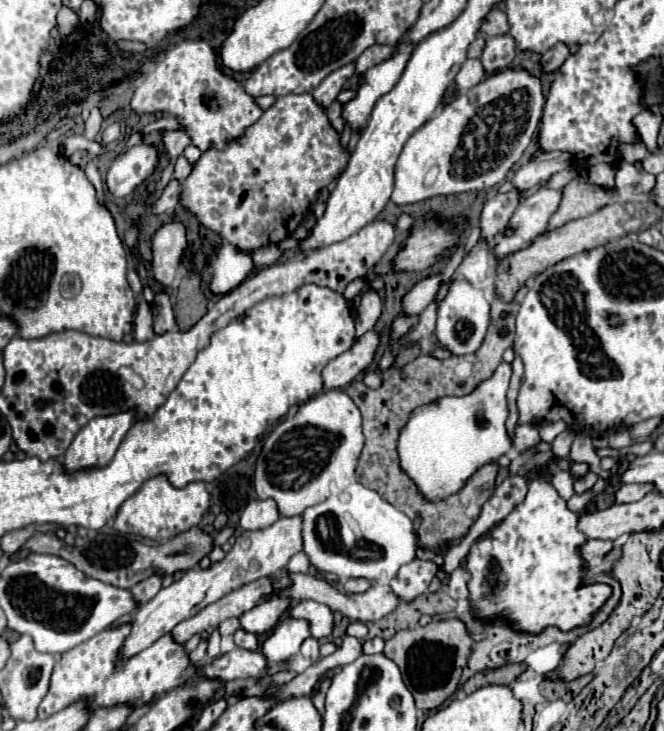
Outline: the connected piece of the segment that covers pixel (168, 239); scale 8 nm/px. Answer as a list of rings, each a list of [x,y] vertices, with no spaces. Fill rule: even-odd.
[[[168,223],[162,229],[158,229],[151,239],[151,248],[152,253],[154,253],[154,259],[152,259],[154,279],[162,287],[168,287],[174,281],[174,275],[176,275],[176,269],[180,265],[182,253],[186,249],[186,231],[184,231],[184,225],[182,223]]]

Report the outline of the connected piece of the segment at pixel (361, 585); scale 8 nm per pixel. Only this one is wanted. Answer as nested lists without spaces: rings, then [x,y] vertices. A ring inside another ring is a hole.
[[[348,579],[344,581],[344,591],[346,593],[364,593],[370,587],[366,579]]]

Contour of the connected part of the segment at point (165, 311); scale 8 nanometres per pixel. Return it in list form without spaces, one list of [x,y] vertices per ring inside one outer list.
[[[158,293],[154,299],[154,333],[162,335],[168,331],[176,331],[176,319],[174,319],[174,311],[172,311],[172,303],[168,299],[166,293]]]

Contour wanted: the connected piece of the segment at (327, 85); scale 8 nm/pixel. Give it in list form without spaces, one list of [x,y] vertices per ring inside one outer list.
[[[348,63],[348,65],[340,67],[340,69],[332,71],[332,73],[320,83],[320,87],[316,87],[314,93],[312,93],[314,99],[318,101],[318,105],[322,105],[324,109],[330,107],[330,103],[338,97],[342,85],[344,85],[352,75],[354,75],[354,63]]]

